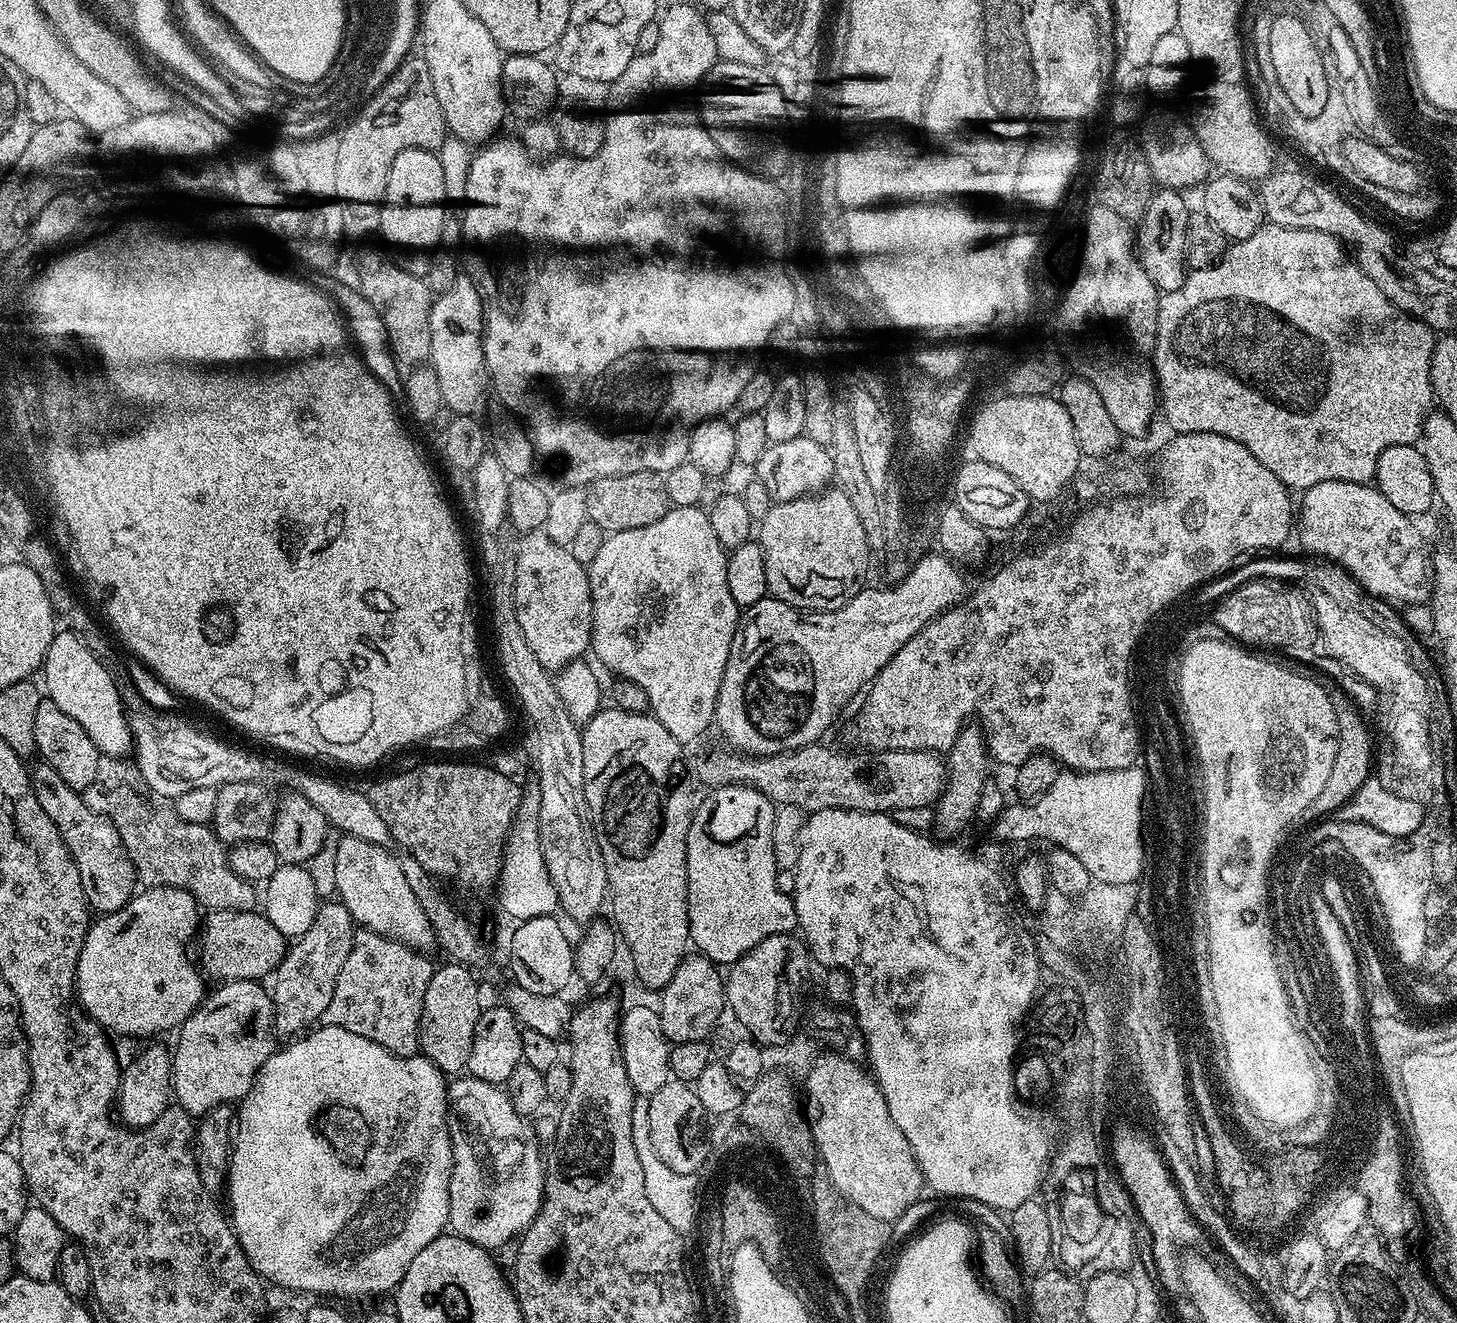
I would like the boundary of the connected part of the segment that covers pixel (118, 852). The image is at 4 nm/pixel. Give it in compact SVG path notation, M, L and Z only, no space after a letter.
M40 762L37 768L31 769L34 798L38 798L38 806L46 810L50 822L58 826L58 834L62 834L62 842L66 842L72 851L74 862L78 866L78 874L82 878L82 890L88 899L89 909L97 913L116 912L132 899L138 888L136 867L132 865L130 854L108 816L90 810L86 806L83 795L59 776L54 766Z

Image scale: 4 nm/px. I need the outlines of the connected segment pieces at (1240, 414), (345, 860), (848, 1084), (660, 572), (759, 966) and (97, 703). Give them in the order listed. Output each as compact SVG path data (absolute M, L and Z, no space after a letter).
M1265 223L1254 234L1250 234L1250 238L1229 243L1225 247L1224 255L1215 262L1209 263L1208 267L1191 269L1185 275L1182 286L1178 286L1178 290L1161 295L1160 305L1158 306L1156 341L1152 347L1152 370L1156 374L1158 408L1162 416L1164 412L1164 420L1173 428L1171 430L1173 433L1201 432L1202 434L1220 434L1222 438L1232 438L1234 442L1242 442L1242 446L1246 446L1246 450L1250 450L1250 454L1254 454L1254 458L1258 458L1258 462L1262 462L1262 466L1266 466L1266 470L1271 470L1290 490L1303 490L1310 486L1318 486L1318 482L1334 482L1335 480L1338 482L1354 482L1355 484L1372 484L1376 479L1376 463L1382 454L1382 450L1386 450L1390 446L1416 444L1423 437L1424 420L1434 408L1431 358L1435 352L1437 341L1433 329L1429 328L1427 324L1423 324L1422 321L1415 320L1413 316L1407 316L1402 310L1398 310L1398 306L1394 306L1392 300L1386 298L1386 294L1382 294L1382 290L1378 290L1378 286L1356 265L1355 260L1346 251L1344 245L1333 236L1326 234L1322 230L1302 230L1301 228L1287 228L1286 226Z
M343 835L337 844L336 861L336 891L339 901L350 910L353 921L367 931L382 934L392 940L400 941L408 948L428 952L436 943L436 932L426 916L425 910L418 903L414 890L407 883L406 874L402 871L395 855L388 849L368 840Z
M824 1050L824 1053L818 1058L815 1057L811 1063L814 1066L812 1078L802 1087L806 1097L806 1119L812 1125L816 1148L823 1150L827 1156L828 1167L840 1188L844 1188L854 1200L860 1201L869 1212L882 1214L882 1188L886 1188L886 1178L900 1178L900 1182L926 1186L924 1175L914 1158L914 1150L910 1150L906 1134L902 1134L894 1118L890 1118L886 1098L870 1075L869 1069L863 1063L851 1060L835 1050Z
M675 506L669 507L658 522L650 522L646 526L638 526L634 530L622 530L605 535L602 547L598 550L598 555L594 557L594 562L586 565L588 569L588 581L590 582L590 598L592 599L592 642L591 651L595 659L602 661L613 677L621 680L638 682L642 690L646 690L646 698L651 715L656 717L666 730L670 730L672 737L681 742L696 740L709 727L713 727L716 719L716 699L718 690L722 686L722 674L726 670L726 662L732 653L732 643L734 634L740 625L742 610L734 602L730 594L730 586L726 582L726 562L728 552L718 542L718 537L714 534L714 526L710 526L710 518L703 507L697 506Z
M783 932L766 938L742 958L735 960L726 972L724 995L730 1012L756 1044L784 1044L800 1024L800 991L808 976L810 953L799 935Z
M57 631L46 652L43 668L49 687L47 699L52 700L62 714L70 714L70 718L90 734L90 742L98 746L101 754L124 758L133 751L130 716L114 686L114 678L108 673L108 665L75 632Z

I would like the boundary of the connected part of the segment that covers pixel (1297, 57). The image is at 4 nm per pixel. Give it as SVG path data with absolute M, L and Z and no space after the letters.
M1277 15L1273 19L1270 26L1270 49L1278 83L1290 98L1291 105L1299 113L1321 113L1325 109L1327 98L1325 67L1318 46L1315 45L1315 36L1307 29L1299 15Z

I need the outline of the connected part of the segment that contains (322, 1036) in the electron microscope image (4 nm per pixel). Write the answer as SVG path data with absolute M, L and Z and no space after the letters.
M335 1022L325 1023L323 1026L316 1026L307 1034L285 1043L285 1046L277 1047L272 1053L271 1058L260 1067L260 1072L256 1075L256 1080L252 1083L252 1089L239 1101L240 1108L240 1133L235 1133L234 1143L230 1148L228 1157L228 1179L226 1181L226 1193L228 1192L228 1204L226 1203L226 1212L230 1217L232 1230L236 1234L236 1240L246 1258L252 1263L252 1268L261 1278L269 1285L277 1284L280 1288L289 1288L292 1292L313 1292L316 1298L336 1298L332 1296L345 1296L346 1299L352 1300L355 1296L380 1296L383 1292L391 1293L402 1282L410 1262L414 1262L415 1256L422 1251L425 1246L430 1246L434 1238L445 1235L449 1227L448 1215L450 1214L450 1178L452 1177L452 1130L450 1127L450 1105L448 1103L448 1084L446 1083L445 1073L440 1071L434 1062L430 1062L422 1054L414 1056L399 1056L374 1042L370 1037L362 1034L354 1034Z

